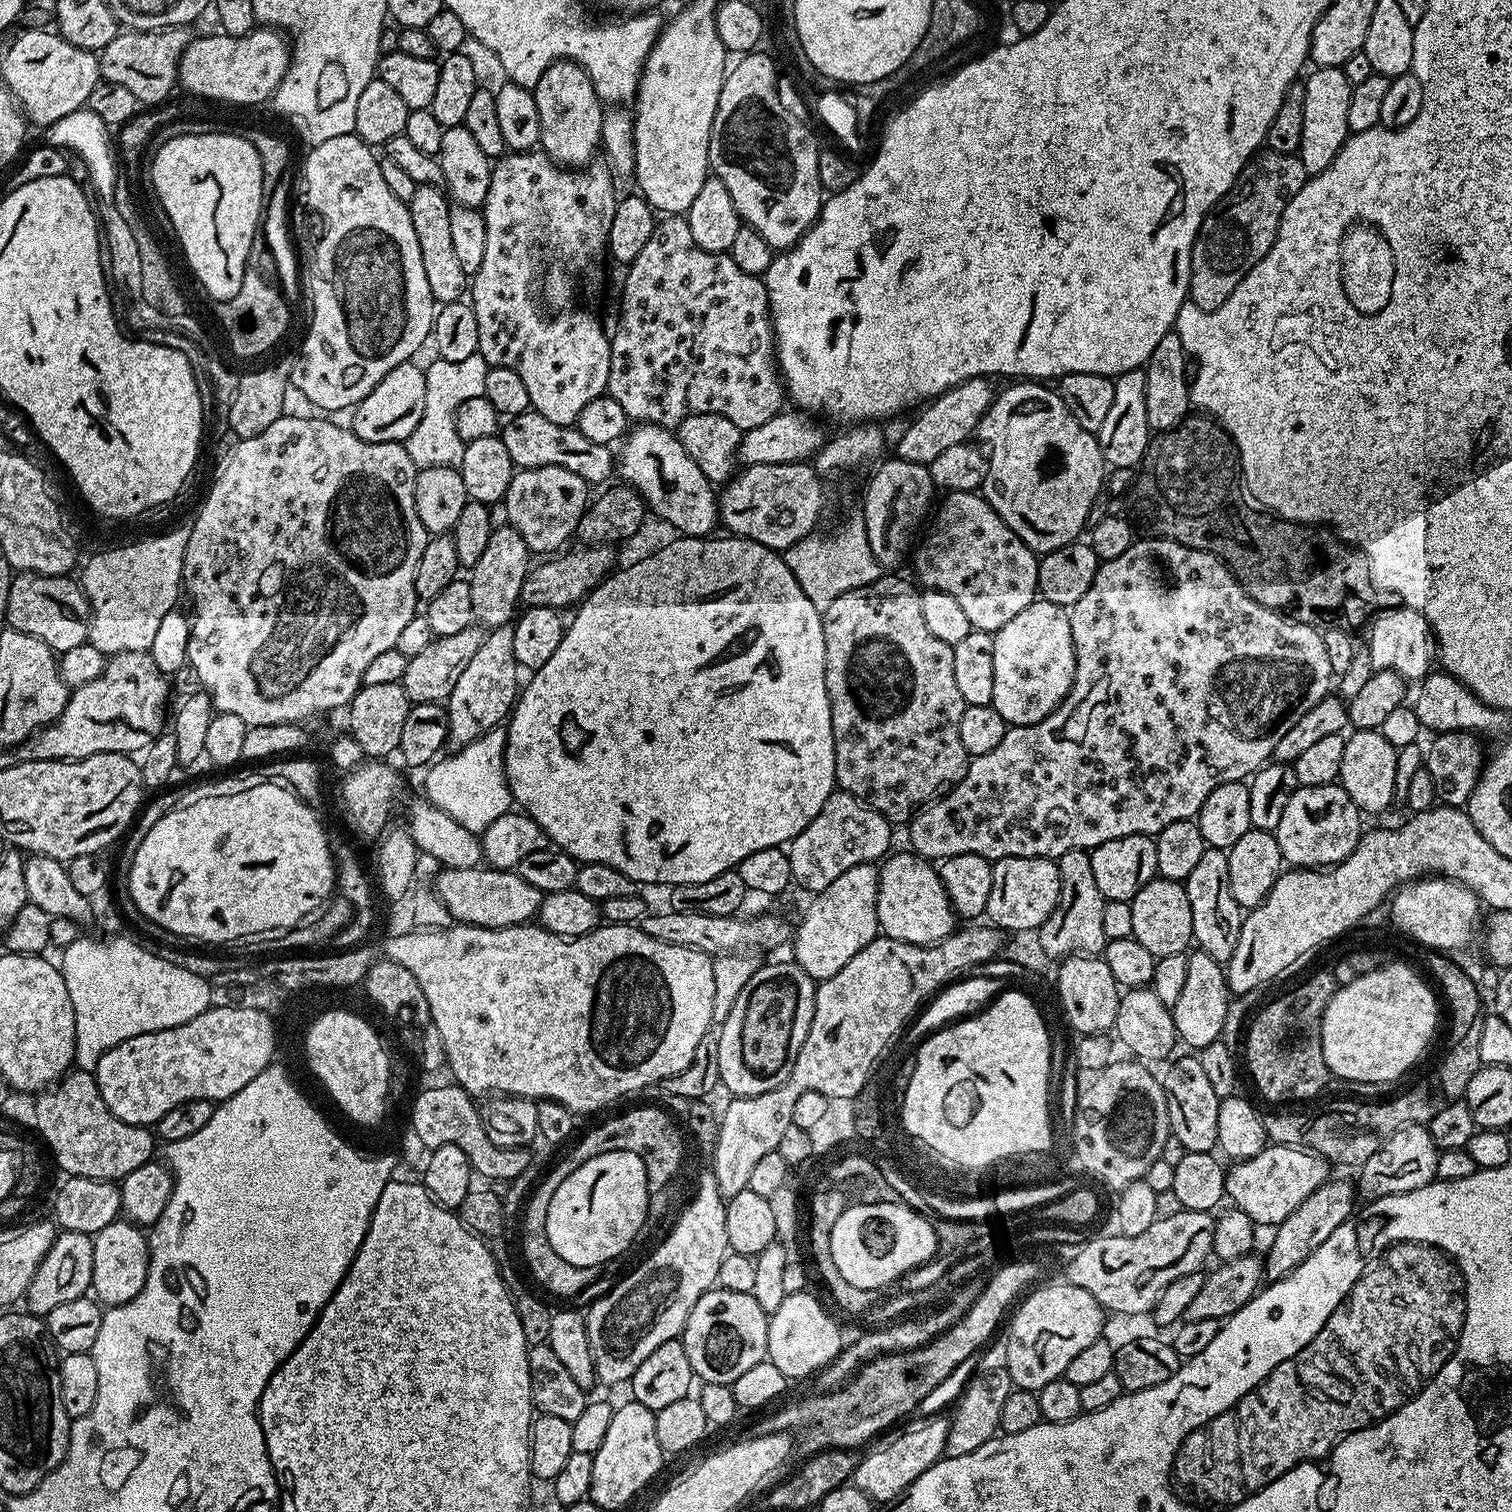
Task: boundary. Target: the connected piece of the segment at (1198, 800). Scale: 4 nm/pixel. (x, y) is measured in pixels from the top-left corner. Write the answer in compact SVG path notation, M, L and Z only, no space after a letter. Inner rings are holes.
M1137 539L1130 550L1118 554L1118 558L1103 561L1094 574L1094 582L1090 582L1090 590L1086 590L1086 594L1082 594L1082 598L1072 605L1068 617L1076 651L1076 673L1064 701L1037 724L1009 727L1002 742L998 742L990 754L971 757L963 778L951 785L935 802L913 815L907 828L912 839L910 848L915 855L929 862L943 862L958 854L978 854L989 862L1007 856L1059 858L1071 848L1091 850L1102 842L1123 836L1155 837L1156 833L1170 826L1170 822L1199 817L1202 802L1206 802L1208 795L1218 786L1235 780L1247 781L1259 772L1272 760L1274 746L1278 746L1278 741L1294 727L1294 722L1298 722L1302 714L1329 695L1328 683L1331 685L1334 680L1330 658L1326 658L1323 635L1313 625L1300 624L1254 602L1254 598L1242 590L1224 561L1217 556L1188 548L1177 540L1151 539Z

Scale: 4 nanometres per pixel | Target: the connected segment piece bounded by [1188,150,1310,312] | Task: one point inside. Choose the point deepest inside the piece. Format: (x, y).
(1236, 234)

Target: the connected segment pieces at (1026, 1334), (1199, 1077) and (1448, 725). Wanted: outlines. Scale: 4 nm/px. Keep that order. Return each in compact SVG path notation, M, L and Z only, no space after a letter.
M1067 1282L1059 1283L1033 1287L1019 1301L1020 1309L1008 1328L1008 1345L1002 1360L1015 1387L1039 1392L1046 1382L1061 1379L1066 1366L1070 1366L1070 1361L1081 1350L1086 1350L1090 1342L1101 1339L1106 1312L1094 1294L1086 1294L1086 1290Z
M1177 1055L1167 1065L1169 1066L1168 1073L1162 1076L1164 1093L1168 1099L1171 1135L1176 1136L1178 1142L1182 1142L1185 1152L1212 1152L1217 1147L1218 1106L1222 1097L1214 1094L1206 1073L1202 1071L1199 1055L1188 1055L1192 1056L1178 1057Z
M1443 670L1429 672L1419 681L1418 688L1420 693L1416 696L1414 707L1420 719L1421 729L1428 731L1429 728L1429 733L1467 730L1481 737L1500 736L1508 728L1509 713L1500 712L1489 704L1483 704L1465 684L1458 682L1448 672Z

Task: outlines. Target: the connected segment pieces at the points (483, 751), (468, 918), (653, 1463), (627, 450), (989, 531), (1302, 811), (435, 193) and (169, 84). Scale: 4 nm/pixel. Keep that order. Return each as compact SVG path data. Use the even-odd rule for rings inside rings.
M503 727L493 728L464 748L437 759L425 771L425 799L444 813L450 814L465 828L477 834L483 833L486 826L508 812L513 803L505 777L506 736L507 731Z
M444 868L435 874L434 882L434 893L453 921L479 928L509 928L535 921L544 897L538 886L530 886L526 878L506 868Z
M629 1399L628 1404L621 1408L617 1407L610 1418L610 1427L606 1429L606 1438L602 1438L602 1446L594 1454L594 1479L590 1481L589 1497L601 1508L624 1508L628 1500L636 1496L660 1472L666 1460L666 1454L662 1446L658 1446L658 1434L656 1433L656 1413L652 1412L646 1406L642 1406L637 1400Z
M641 424L633 427L627 433L623 441L624 449L618 452L618 476L623 483L638 490L638 494L643 498L645 505L656 516L661 516L668 524L673 524L677 528L677 533L684 536L707 537L715 528L718 528L720 519L720 506L718 503L718 492L712 481L702 474L698 462L686 454L682 442L676 437L675 431L667 428L660 428L656 424Z
M949 491L944 497L924 541L916 548L915 579L925 589L937 588L956 599L975 631L994 634L1037 599L1037 553L1006 526L983 495Z
M1339 783L1309 788L1297 787L1290 802L1286 802L1286 810L1282 810L1282 822L1278 822L1274 833L1283 863L1293 869L1317 870L1341 864L1360 841L1362 835L1360 819L1362 819L1360 809Z
M418 184L414 190L414 198L407 201L407 205L414 222L414 234L418 234L418 250L422 250L422 266L426 270L426 282L430 282L430 294L437 305L452 304L465 295L470 277L462 270L458 254L454 251L454 237L450 234L452 204L449 197L443 187Z
M184 26L161 28L159 32L121 31L114 38L114 42L107 44L98 53L101 77L109 84L117 84L126 90L130 90L130 94L134 94L134 98L138 98L141 105L163 105L169 99L167 96L171 94L172 87L174 89L177 87L180 74L180 59L184 51L188 49L188 43L194 39L193 33L188 33L188 31L189 29Z

